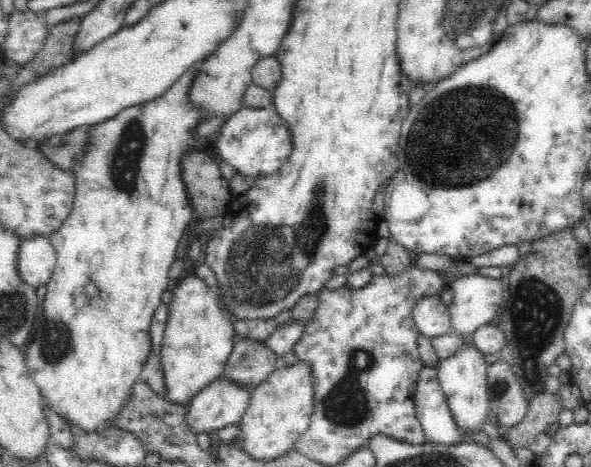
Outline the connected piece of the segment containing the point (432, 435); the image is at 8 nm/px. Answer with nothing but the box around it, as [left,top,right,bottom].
[413,365,465,445]

